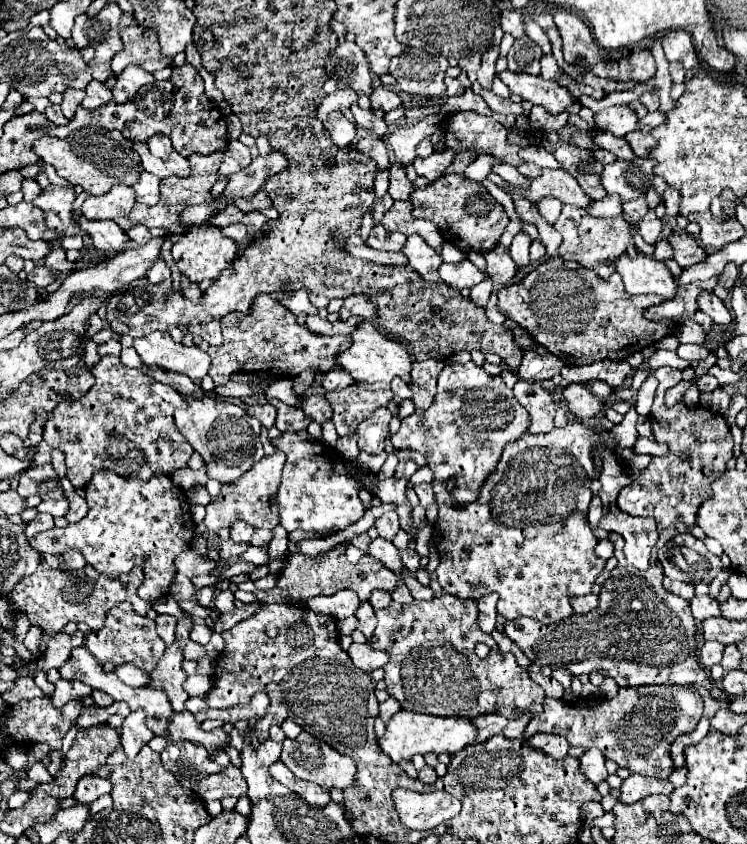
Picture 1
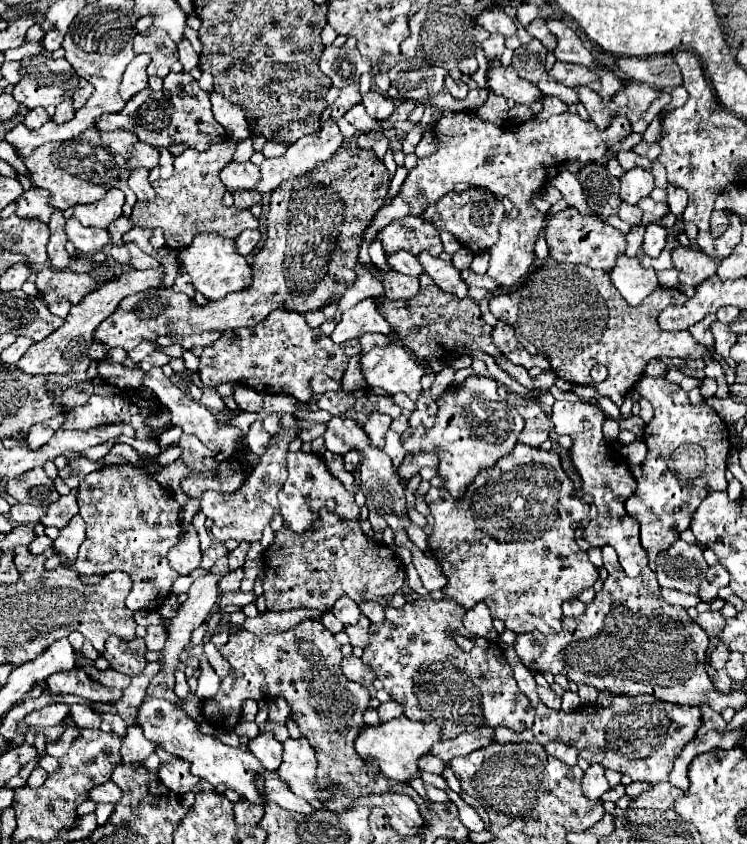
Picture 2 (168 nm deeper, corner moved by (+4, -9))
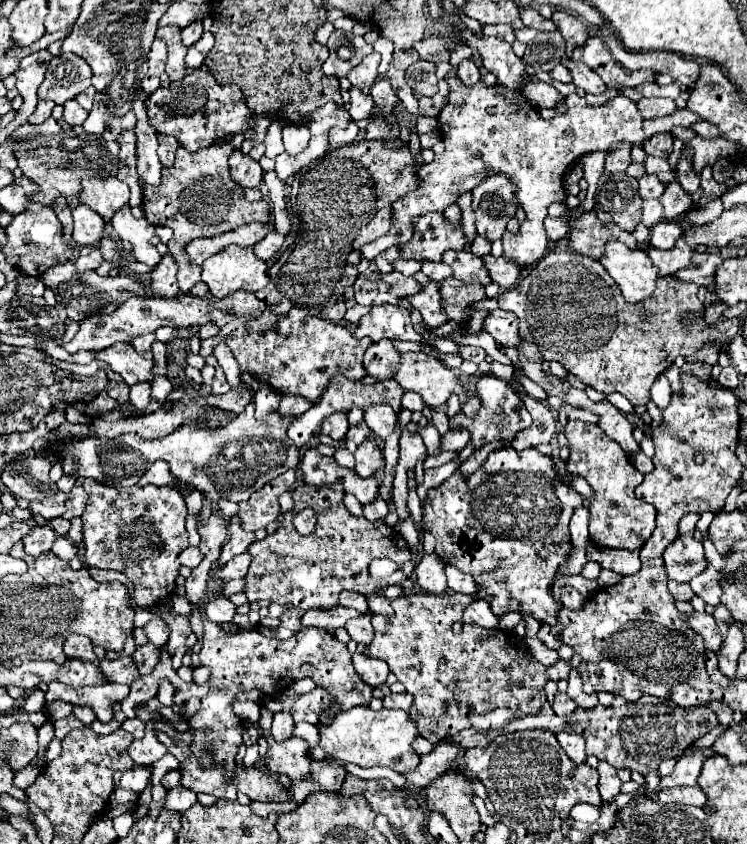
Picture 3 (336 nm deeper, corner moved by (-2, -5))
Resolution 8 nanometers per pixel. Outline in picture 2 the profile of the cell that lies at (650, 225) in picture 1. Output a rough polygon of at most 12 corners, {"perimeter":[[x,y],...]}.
{"perimeter":[[648,224],[642,250],[658,256],[666,246],[666,228]]}

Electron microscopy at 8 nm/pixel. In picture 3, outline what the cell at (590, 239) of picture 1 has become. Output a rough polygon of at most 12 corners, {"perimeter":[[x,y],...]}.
{"perimeter":[[568,210],[570,248],[598,260],[606,242],[638,242],[596,212]]}

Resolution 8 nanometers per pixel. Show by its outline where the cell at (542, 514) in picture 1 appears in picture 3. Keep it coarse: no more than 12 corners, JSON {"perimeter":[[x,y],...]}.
{"perimeter":[[536,448],[430,488],[422,526],[496,616],[554,626],[582,496]]}

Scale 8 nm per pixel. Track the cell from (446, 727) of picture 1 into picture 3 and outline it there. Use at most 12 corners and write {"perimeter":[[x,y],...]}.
{"perimeter":[[356,706],[320,726],[312,760],[414,770],[418,726]]}

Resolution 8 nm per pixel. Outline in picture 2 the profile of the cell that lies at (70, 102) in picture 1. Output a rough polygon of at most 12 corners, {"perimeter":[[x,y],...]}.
{"perimeter":[[72,100],[56,106],[52,120],[64,124],[74,116]]}

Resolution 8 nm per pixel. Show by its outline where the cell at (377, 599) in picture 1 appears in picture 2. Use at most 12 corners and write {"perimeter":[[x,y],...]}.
{"perimeter":[[364,602],[360,610],[374,624],[384,620],[384,606]]}

